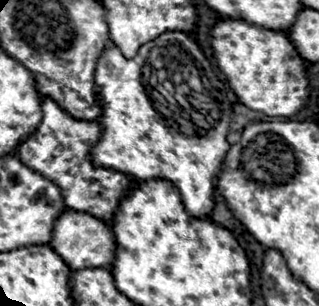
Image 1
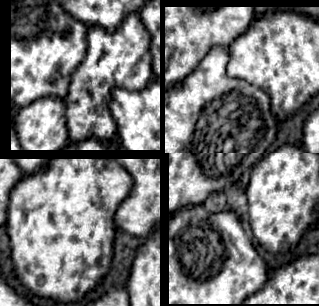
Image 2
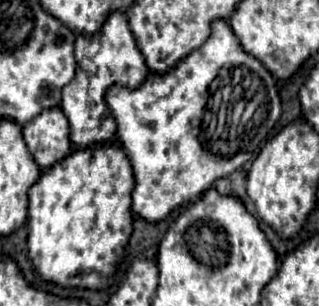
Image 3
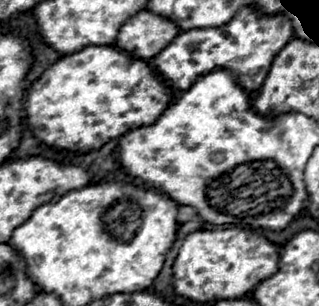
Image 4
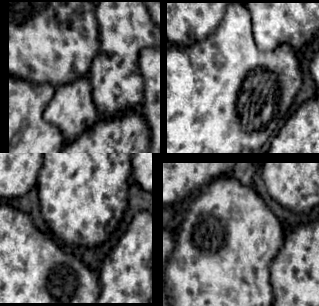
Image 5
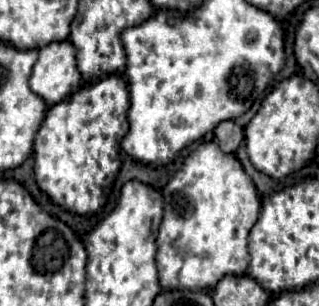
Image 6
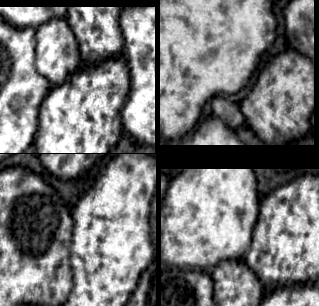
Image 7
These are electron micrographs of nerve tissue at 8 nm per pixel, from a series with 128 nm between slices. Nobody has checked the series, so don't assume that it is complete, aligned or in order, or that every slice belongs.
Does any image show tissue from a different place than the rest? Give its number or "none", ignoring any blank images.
none

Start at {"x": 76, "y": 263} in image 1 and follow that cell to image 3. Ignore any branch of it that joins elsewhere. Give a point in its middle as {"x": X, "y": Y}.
{"x": 48, "y": 138}

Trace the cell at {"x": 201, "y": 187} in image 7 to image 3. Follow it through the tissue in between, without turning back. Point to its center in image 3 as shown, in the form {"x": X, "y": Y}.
{"x": 210, "y": 270}

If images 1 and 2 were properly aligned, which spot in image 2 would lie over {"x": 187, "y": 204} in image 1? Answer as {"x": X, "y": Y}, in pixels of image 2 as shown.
{"x": 120, "y": 219}

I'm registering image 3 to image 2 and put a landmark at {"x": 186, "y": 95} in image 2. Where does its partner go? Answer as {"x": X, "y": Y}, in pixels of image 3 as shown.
{"x": 189, "y": 87}

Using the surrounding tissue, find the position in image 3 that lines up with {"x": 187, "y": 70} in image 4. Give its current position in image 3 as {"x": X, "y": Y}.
{"x": 100, "y": 106}

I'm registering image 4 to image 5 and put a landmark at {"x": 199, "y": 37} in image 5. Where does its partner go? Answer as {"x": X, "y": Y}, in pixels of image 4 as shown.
{"x": 285, "y": 106}

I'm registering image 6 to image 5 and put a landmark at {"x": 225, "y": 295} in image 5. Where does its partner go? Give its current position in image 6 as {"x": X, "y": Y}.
{"x": 202, "y": 273}

